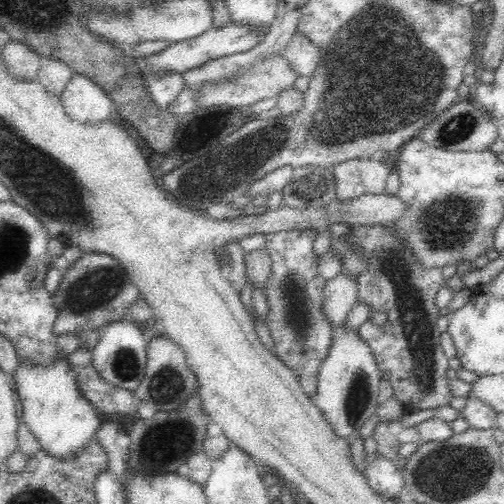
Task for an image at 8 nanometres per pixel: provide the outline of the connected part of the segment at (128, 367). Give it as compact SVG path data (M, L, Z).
M123 319L110 324L110 328L102 334L91 351L93 365L98 374L120 390L136 390L145 375L148 352L148 339L144 329L138 328L134 321Z

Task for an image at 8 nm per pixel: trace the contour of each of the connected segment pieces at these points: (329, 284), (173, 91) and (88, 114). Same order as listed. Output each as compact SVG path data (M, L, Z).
M344 271L326 281L324 288L324 315L332 328L343 324L358 302L358 283Z
M149 73L147 89L156 106L164 112L169 112L168 106L178 98L183 91L183 76L178 73Z
M73 74L61 94L66 114L82 124L96 124L115 117L113 102L96 83Z

